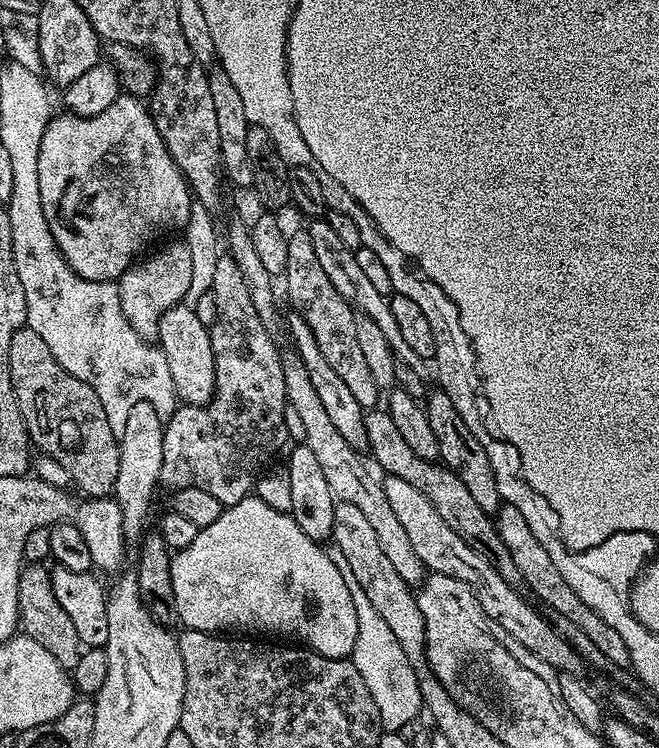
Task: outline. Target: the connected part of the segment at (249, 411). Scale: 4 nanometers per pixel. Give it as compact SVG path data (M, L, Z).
M221 254L214 266L210 300L216 303L216 321L211 321L210 324L216 367L216 393L206 405L180 406L167 417L162 442L160 484L172 488L171 490L206 490L206 494L214 494L218 502L231 506L245 499L255 489L257 481L268 468L267 464L280 451L285 451L284 444L289 443L284 417L288 398L284 382L284 361L279 358L280 348L277 341L267 334L265 326L262 326L238 262L229 254Z

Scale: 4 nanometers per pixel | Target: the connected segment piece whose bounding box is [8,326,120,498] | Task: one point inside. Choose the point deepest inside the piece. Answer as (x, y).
(63, 416)

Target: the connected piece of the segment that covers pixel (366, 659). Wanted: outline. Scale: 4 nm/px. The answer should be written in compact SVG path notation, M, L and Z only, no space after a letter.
M352 584L350 594L354 610L358 614L358 638L354 642L350 657L352 665L356 667L358 674L362 674L362 682L366 682L374 698L374 706L378 706L381 729L385 732L407 729L407 724L422 712L416 705L416 699L420 697L420 683L416 671L410 666L406 654L402 654L402 646L398 646L398 638L394 638L394 630L390 630L390 626L386 626L386 621L382 619L382 614L374 610L362 586Z

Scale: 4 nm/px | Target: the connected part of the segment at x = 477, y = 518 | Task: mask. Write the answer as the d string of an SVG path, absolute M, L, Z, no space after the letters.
M387 410L369 411L364 421L368 434L368 448L373 458L380 463L381 473L402 478L402 482L410 482L410 486L424 493L446 522L446 526L450 526L477 554L491 561L502 579L514 586L519 585L520 571L510 555L510 550L507 550L506 544L502 542L491 515L478 506L478 502L471 497L470 490L459 481L458 476L443 464L422 459L418 454L414 454L414 450L410 450L410 445L402 438L398 426L394 426L394 418L390 418Z

